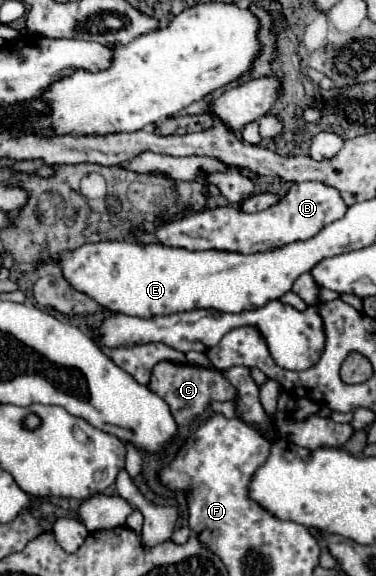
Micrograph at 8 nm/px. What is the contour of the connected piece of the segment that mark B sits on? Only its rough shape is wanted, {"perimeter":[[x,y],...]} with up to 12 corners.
{"perimeter":[[292,184],[268,210],[204,208],[158,226],[172,248],[256,254],[346,214],[330,186]]}

